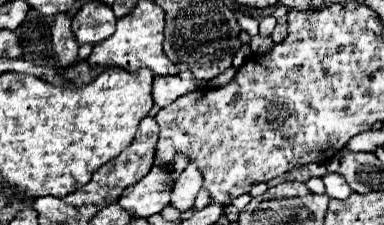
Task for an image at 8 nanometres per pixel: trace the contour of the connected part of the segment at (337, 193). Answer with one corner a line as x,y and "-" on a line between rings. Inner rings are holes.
325,174
323,176
323,182
325,182
325,188
327,188
327,194
331,198
337,198
337,200
347,200
351,188
347,186
345,178
339,176
339,174

